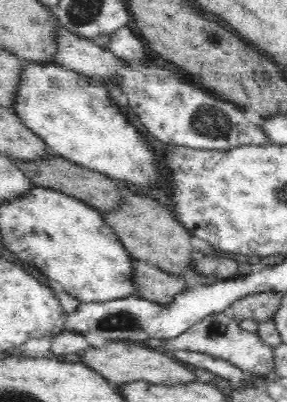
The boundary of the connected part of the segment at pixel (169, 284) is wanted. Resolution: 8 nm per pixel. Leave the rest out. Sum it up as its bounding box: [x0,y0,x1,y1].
[133,260,187,304]

